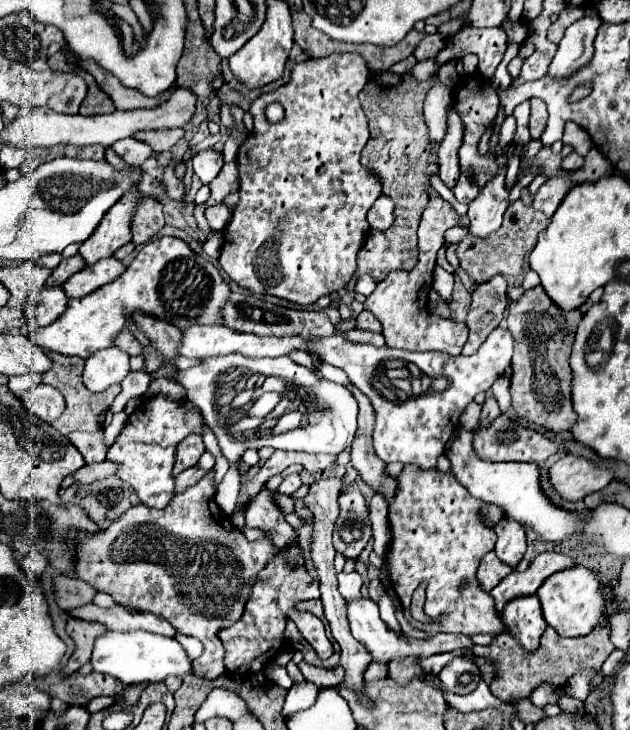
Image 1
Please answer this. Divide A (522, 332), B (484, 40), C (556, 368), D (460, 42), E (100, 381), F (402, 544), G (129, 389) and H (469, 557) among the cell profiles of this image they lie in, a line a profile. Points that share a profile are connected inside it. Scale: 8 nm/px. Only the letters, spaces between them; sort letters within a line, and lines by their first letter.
A C
B D
E
F H
G

